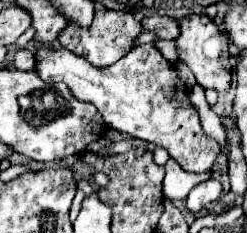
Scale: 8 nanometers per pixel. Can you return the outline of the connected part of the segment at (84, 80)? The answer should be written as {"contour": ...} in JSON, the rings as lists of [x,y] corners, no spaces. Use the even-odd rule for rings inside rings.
{"contour":[[[155,44],[137,46],[129,56],[123,56],[109,68],[95,68],[67,48],[35,46],[33,58],[41,80],[49,84],[67,84],[77,100],[91,102],[99,110],[107,128],[165,148],[187,172],[211,170],[221,146],[203,132],[199,112],[189,100],[187,86],[179,80],[175,66],[163,58]]]}

